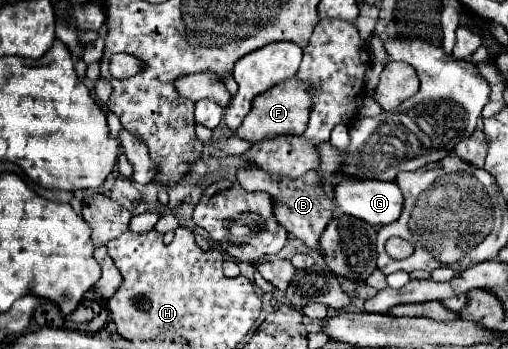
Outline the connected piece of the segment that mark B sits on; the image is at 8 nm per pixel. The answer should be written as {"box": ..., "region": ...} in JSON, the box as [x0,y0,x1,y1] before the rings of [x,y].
{"box":[236,164,334,250],"region":[[[248,164],[246,168],[236,170],[236,180],[246,192],[258,192],[258,190],[266,192],[272,198],[274,218],[278,220],[278,224],[282,224],[292,236],[300,238],[308,248],[318,250],[318,238],[332,218],[334,202],[330,198],[330,192],[324,192],[324,188],[320,186],[316,172],[310,170],[302,178],[286,178],[286,176],[278,176],[278,174],[268,174],[264,170],[260,170],[258,166]]]}

